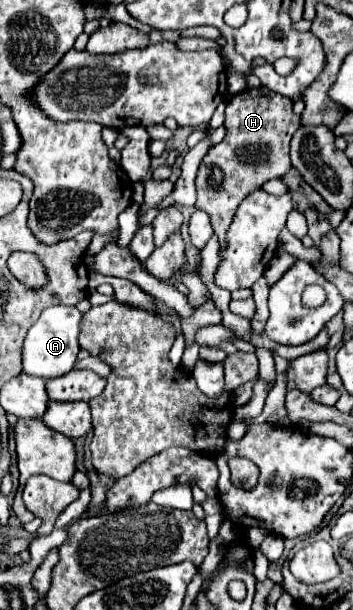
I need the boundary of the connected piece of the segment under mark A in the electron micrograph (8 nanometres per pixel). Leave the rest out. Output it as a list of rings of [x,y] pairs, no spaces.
[[[51,306],[45,308],[39,320],[29,328],[23,342],[23,372],[39,378],[57,378],[67,374],[77,362],[77,334],[81,312],[75,306]]]

